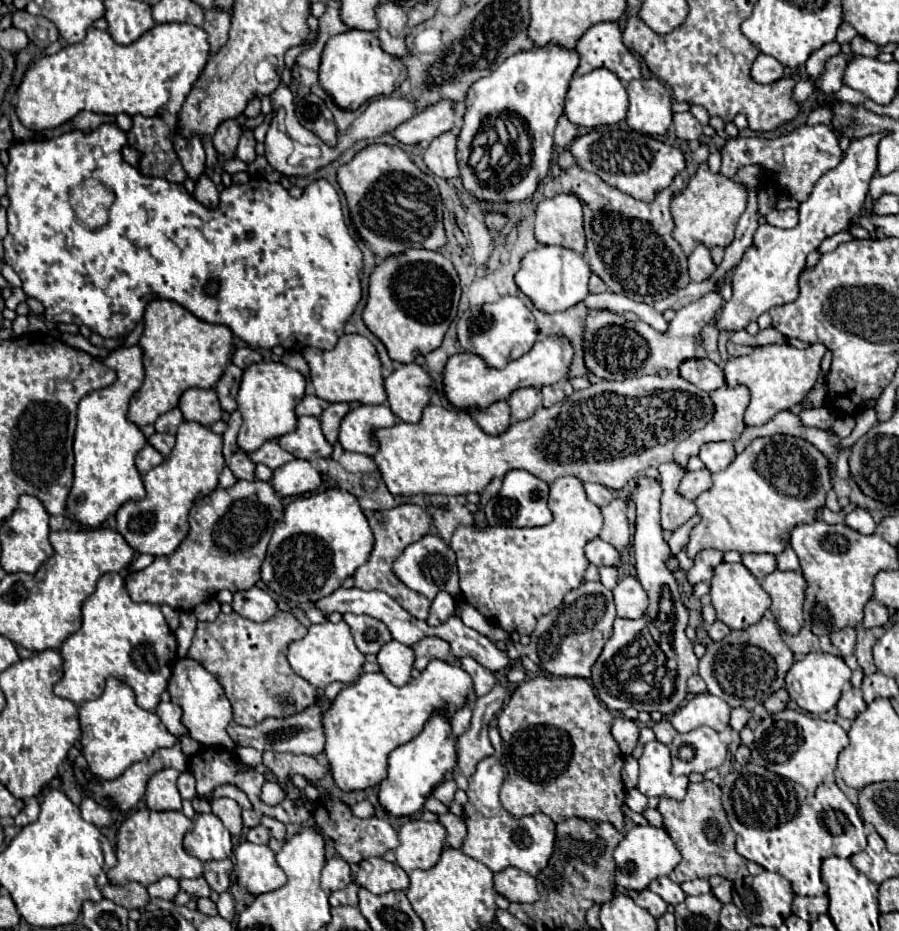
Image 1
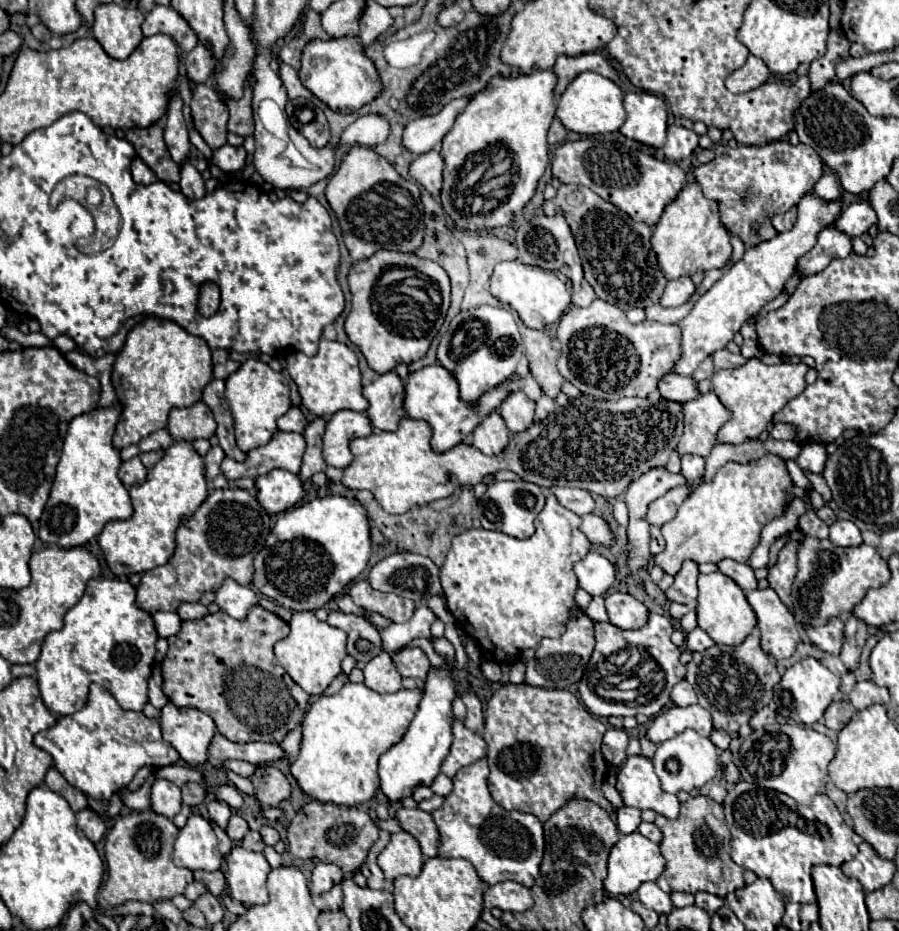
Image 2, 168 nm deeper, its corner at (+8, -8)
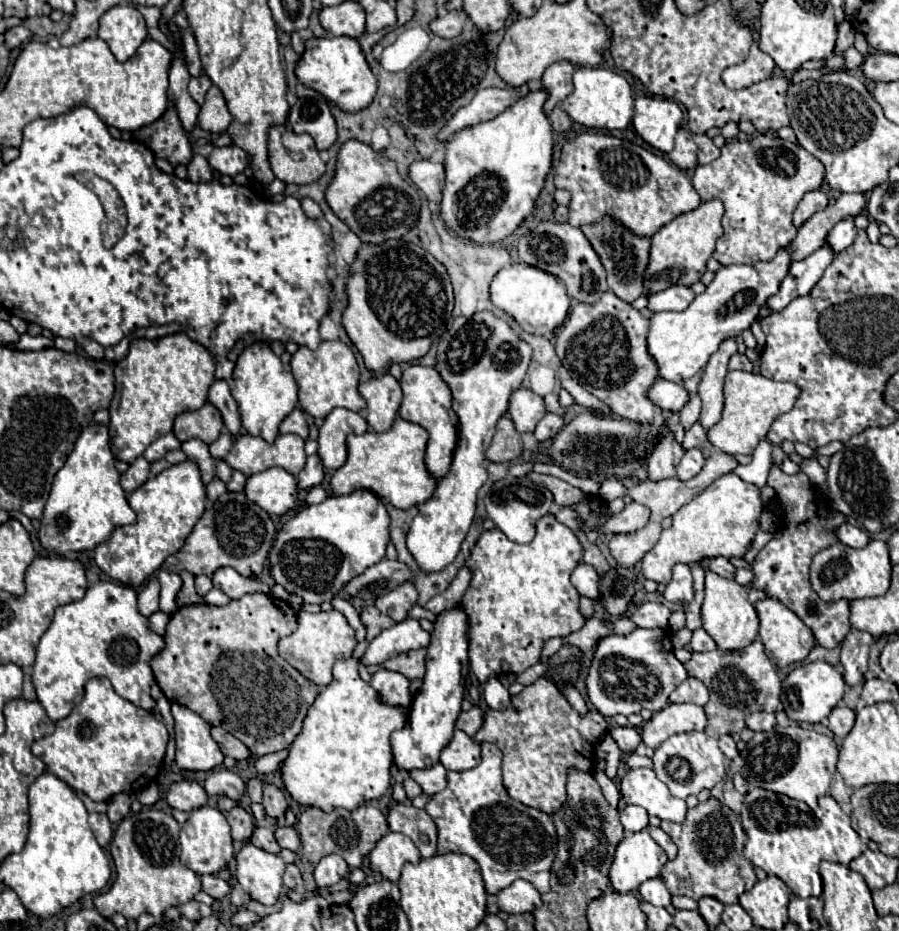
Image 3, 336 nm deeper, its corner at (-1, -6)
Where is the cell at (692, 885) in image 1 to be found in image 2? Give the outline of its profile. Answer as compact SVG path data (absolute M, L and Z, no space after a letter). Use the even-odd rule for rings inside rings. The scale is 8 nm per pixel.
M672 892L670 898L672 898L672 904L676 908L684 908L684 906L692 906L694 904L694 896L686 894L686 892Z

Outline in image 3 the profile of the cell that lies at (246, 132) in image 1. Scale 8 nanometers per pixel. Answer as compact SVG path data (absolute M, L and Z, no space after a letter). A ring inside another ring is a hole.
M225 146L225 148L215 148L209 156L209 164L227 176L237 176L239 172L245 170L247 166L247 154L239 146Z

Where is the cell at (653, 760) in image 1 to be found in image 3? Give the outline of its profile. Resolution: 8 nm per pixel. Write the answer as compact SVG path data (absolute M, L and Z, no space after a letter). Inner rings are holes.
M653 768L629 770L621 780L621 796L627 804L643 806L649 816L683 822L687 804L669 794L669 788L655 776Z

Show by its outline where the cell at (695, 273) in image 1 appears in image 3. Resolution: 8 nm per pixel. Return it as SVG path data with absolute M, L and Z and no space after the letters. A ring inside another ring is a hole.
M675 284L675 286L669 286L667 290L651 294L649 296L649 310L651 312L663 312L663 310L681 312L693 302L693 298L695 298L695 292L691 290L691 286Z

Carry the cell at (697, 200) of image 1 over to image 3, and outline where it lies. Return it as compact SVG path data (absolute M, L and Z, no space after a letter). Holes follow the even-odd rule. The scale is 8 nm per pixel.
M713 198L701 202L699 208L679 214L675 220L665 224L657 234L651 238L651 258L645 270L645 286L649 286L649 294L665 290L675 284L695 284L707 270L707 262L715 252L717 240L723 236L723 204L721 200Z

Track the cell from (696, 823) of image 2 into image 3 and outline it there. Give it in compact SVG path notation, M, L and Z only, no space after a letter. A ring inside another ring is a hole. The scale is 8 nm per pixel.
M713 796L707 802L699 802L695 808L687 810L685 822L675 824L663 820L661 828L679 848L677 856L661 870L661 880L673 896L679 894L693 900L711 896L723 904L735 904L739 901L739 894L745 892L747 884L750 882L753 887L758 881L753 865L743 858L745 830L739 822L739 814L731 808L727 814L727 806Z

